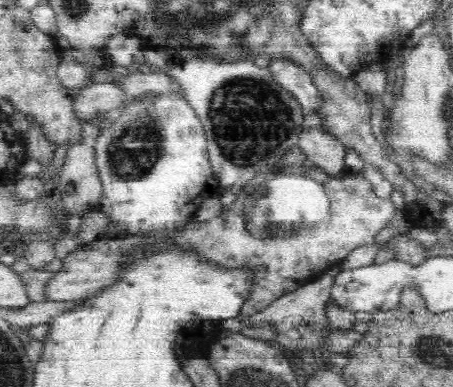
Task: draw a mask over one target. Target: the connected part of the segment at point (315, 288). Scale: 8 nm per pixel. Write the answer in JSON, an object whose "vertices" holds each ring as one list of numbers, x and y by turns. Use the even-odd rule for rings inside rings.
{"vertices":[[340,262,333,263,324,273,308,284,301,285,294,292,286,294,274,300,264,310,256,314,243,317,245,332,251,333,254,328,267,322,275,330,275,339,272,344,280,344,286,348,298,348,300,351,307,350,310,346,323,346,323,338,327,335,327,328,330,327,325,313,325,304,331,300,332,288,336,276,339,273]]}

